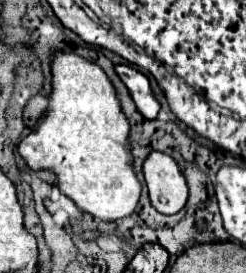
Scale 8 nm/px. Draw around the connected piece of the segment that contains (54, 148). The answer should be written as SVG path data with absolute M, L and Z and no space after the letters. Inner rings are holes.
M56 53L52 61L52 93L50 107L46 115L40 119L32 135L24 137L18 153L24 157L30 169L42 171L50 169L58 177L58 187L64 195L68 195L82 211L90 213L100 221L120 221L134 213L142 185L134 173L134 157L130 155L130 123L122 113L118 95L106 73L74 53Z

